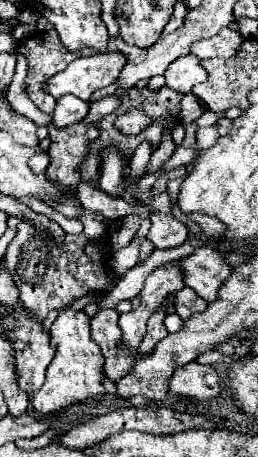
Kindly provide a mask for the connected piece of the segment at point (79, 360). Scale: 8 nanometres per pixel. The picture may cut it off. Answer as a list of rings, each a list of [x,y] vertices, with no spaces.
[[[63,309],[61,315],[51,325],[51,343],[55,345],[57,353],[51,365],[47,367],[47,377],[43,387],[33,393],[33,409],[39,417],[45,419],[69,409],[71,405],[93,403],[105,397],[103,355],[89,335],[89,323],[91,321],[83,311]]]

